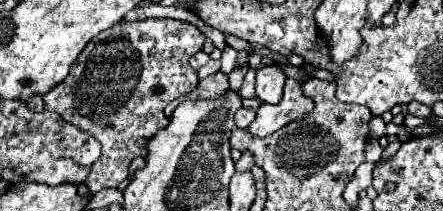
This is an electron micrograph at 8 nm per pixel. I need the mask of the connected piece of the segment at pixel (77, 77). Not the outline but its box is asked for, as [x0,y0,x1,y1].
[42,19,206,193]

